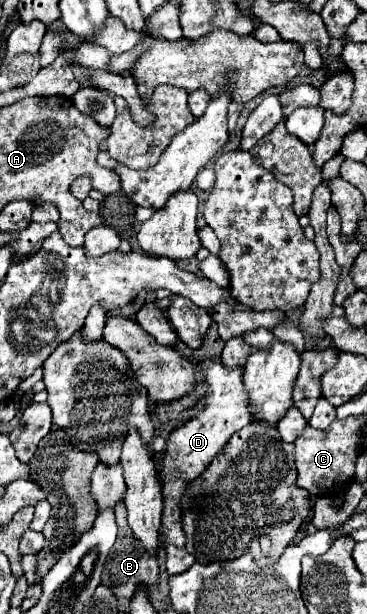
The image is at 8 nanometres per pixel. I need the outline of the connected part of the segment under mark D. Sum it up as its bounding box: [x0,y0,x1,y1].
[160,361,250,575]

